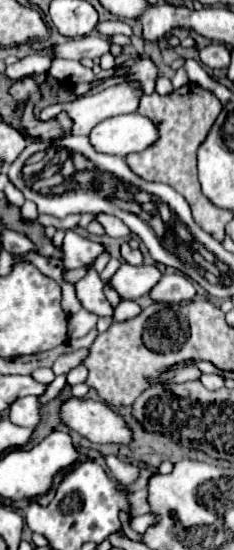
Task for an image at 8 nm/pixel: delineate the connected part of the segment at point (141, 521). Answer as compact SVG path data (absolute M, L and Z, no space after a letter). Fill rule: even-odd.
M139 515L139 517L131 517L131 529L137 531L137 533L145 533L145 529L155 523L155 517L153 515Z

